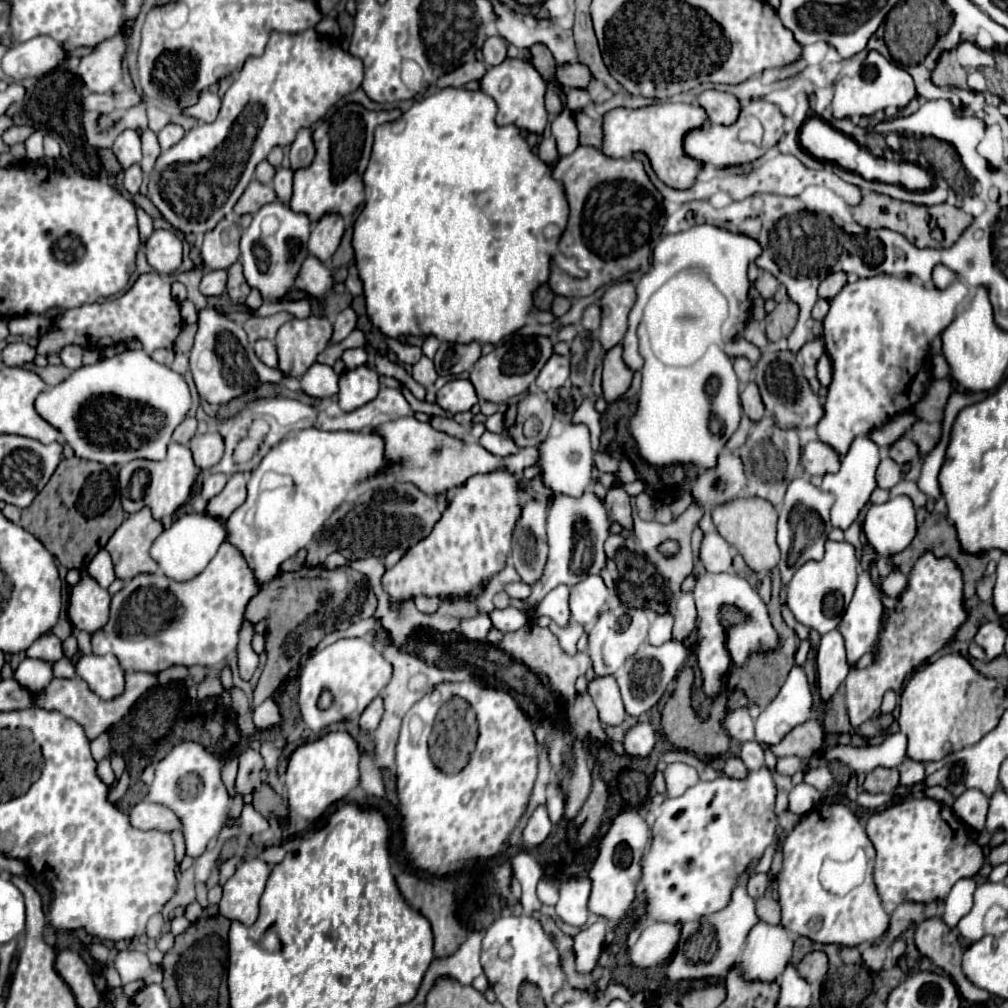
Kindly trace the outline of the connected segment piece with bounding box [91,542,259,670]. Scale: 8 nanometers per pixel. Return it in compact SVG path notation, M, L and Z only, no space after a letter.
M223 542L215 558L203 570L203 574L191 578L191 582L175 582L163 574L139 574L135 580L127 582L125 588L119 590L111 600L111 616L107 626L91 634L91 648L95 654L111 652L111 646L117 640L115 638L117 614L123 602L141 586L155 586L159 590L169 590L175 596L177 604L181 606L181 614L177 616L177 620L183 620L183 630L169 630L169 634L161 634L161 670L173 664L181 666L199 664L207 668L219 666L231 652L235 652L245 608L249 600L259 592L259 586L255 584L253 578L253 570L249 568L241 552L229 542Z

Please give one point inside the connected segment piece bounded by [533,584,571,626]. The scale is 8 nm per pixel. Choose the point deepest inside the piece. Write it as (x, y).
(555, 605)

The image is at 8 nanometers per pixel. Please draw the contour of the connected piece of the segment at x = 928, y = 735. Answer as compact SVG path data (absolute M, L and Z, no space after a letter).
M945 654L935 662L927 662L917 672L901 692L901 714L897 718L899 728L907 734L907 756L917 762L941 760L947 752L949 732L961 714L985 716L985 730L993 730L1003 714L1005 684L995 678L979 674L967 658L959 654Z

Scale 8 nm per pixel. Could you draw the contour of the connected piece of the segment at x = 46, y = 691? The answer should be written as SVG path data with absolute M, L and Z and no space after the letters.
M125 672L125 690L123 694L119 694L119 698L113 700L101 700L97 694L93 694L87 684L81 682L81 678L69 678L69 680L61 680L61 678L53 678L43 690L39 690L35 694L35 708L43 708L43 710L57 710L61 714L65 714L67 718L79 722L87 734L87 740L95 740L99 734L103 734L105 730L109 730L113 724L117 724L123 714L127 714L131 710L131 706L135 704L135 700L155 684L145 684L145 672Z

